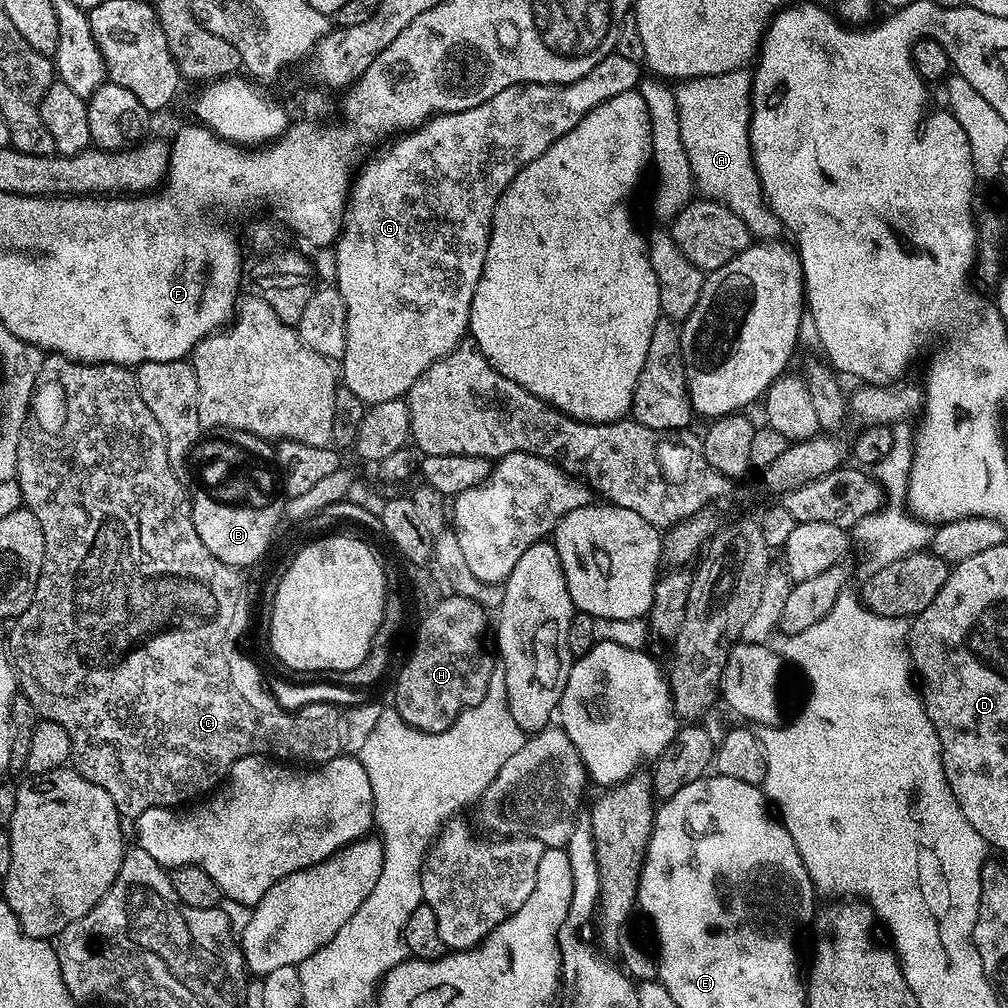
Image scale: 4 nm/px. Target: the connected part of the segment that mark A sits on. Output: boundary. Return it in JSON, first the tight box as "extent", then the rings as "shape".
{"extent":[674,71,782,242],"shape":[[[747,71],[727,72],[717,76],[700,76],[697,80],[677,83],[674,88],[677,106],[678,126],[681,130],[682,146],[690,158],[696,187],[707,199],[725,204],[730,211],[738,214],[753,237],[760,242],[772,242],[782,232],[777,216],[768,207],[764,191],[758,178],[756,163],[750,146],[750,122],[752,121],[752,78]]]}

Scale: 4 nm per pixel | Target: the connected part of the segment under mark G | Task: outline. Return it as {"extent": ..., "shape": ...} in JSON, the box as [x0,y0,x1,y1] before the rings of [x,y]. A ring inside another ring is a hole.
{"extent":[334,55,642,406],"shape":[[[618,55],[607,56],[602,58],[602,62],[598,66],[594,66],[594,70],[590,70],[590,74],[586,74],[582,78],[578,78],[574,82],[569,84],[515,84],[510,86],[506,90],[502,90],[502,94],[498,94],[494,98],[490,98],[486,102],[482,102],[482,106],[474,106],[470,110],[465,112],[445,112],[442,116],[434,116],[432,119],[427,120],[426,123],[420,125],[419,128],[413,128],[411,132],[405,132],[397,135],[389,148],[384,148],[364,169],[355,173],[352,181],[352,187],[348,194],[348,207],[344,209],[344,226],[340,230],[340,236],[336,240],[334,245],[334,253],[336,252],[336,280],[334,280],[335,287],[340,289],[342,298],[346,302],[346,330],[348,331],[348,337],[346,338],[346,350],[344,351],[344,358],[342,361],[342,384],[343,387],[354,390],[354,394],[358,394],[358,398],[366,406],[375,406],[378,404],[385,404],[391,400],[399,400],[407,397],[410,386],[414,386],[414,382],[418,382],[418,378],[424,371],[434,363],[435,360],[440,360],[448,353],[453,352],[454,349],[461,343],[460,340],[469,331],[468,319],[470,318],[470,310],[472,309],[472,299],[476,293],[476,287],[478,282],[482,278],[484,273],[484,263],[486,262],[486,250],[488,249],[488,243],[492,237],[492,211],[496,209],[496,203],[498,198],[502,198],[502,194],[506,190],[506,186],[510,186],[510,182],[518,173],[521,172],[530,162],[534,162],[534,158],[538,158],[547,150],[554,142],[558,142],[558,138],[562,138],[562,134],[570,134],[570,130],[574,130],[574,126],[578,126],[578,122],[582,122],[582,118],[586,118],[586,114],[590,114],[590,110],[594,110],[594,106],[598,106],[602,102],[606,102],[610,98],[618,98],[618,94],[626,94],[633,91],[640,84],[642,80],[642,68],[640,64],[630,62],[630,58],[622,58]]]}

